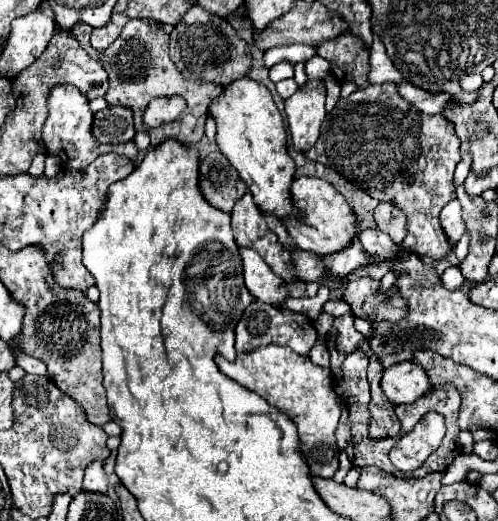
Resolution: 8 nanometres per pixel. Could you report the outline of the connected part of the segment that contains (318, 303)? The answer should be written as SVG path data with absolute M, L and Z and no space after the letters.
M326 278L321 281L320 286L316 296L299 299L289 297L283 302L282 308L304 313L304 315L310 317L310 319L315 322L320 313L322 313L322 305L330 299L332 289L332 287L328 285Z

